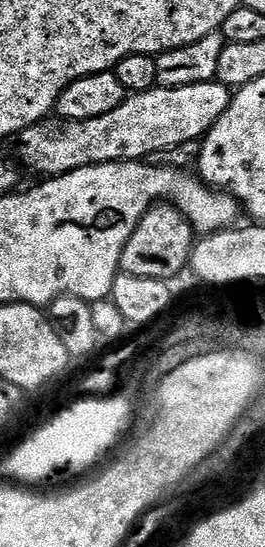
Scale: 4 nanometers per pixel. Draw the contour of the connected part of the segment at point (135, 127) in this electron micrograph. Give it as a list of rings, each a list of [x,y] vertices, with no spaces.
[[[217,79],[175,89],[155,87],[147,93],[127,96],[116,111],[108,111],[108,115],[100,115],[96,119],[66,121],[62,125],[42,123],[26,129],[20,135],[21,164],[49,179],[89,165],[150,159],[153,153],[166,153],[189,141],[205,138],[213,125],[226,114],[231,100],[231,86]]]

